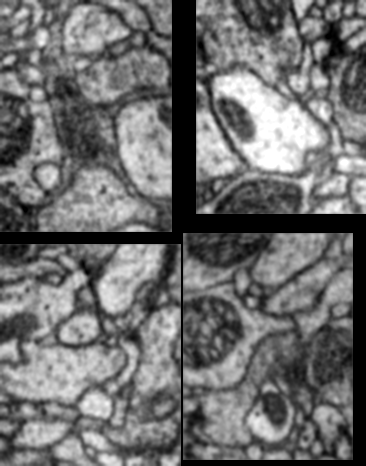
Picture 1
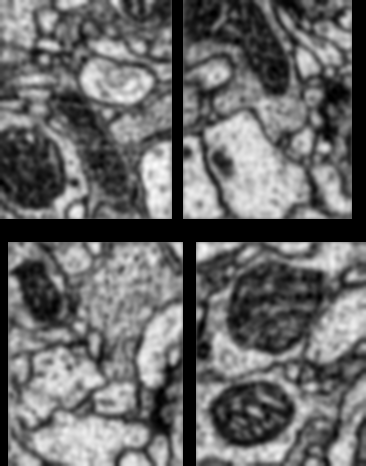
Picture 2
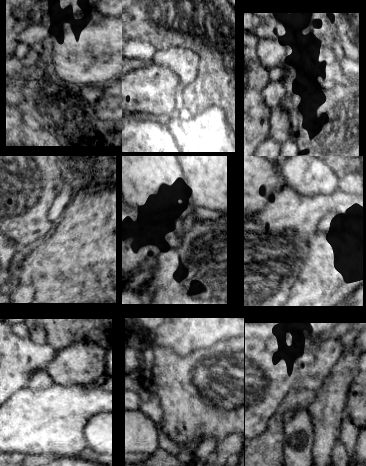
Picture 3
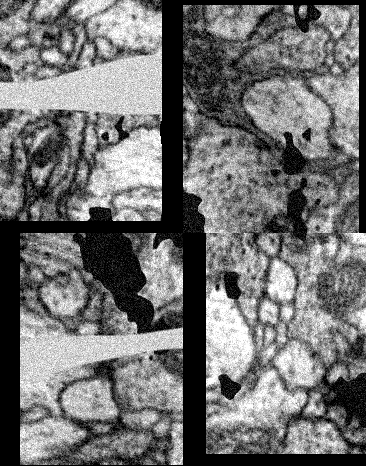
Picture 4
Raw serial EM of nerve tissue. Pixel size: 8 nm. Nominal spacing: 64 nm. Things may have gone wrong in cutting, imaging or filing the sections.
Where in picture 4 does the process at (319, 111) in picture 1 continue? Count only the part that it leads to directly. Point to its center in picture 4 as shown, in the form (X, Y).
(298, 365)

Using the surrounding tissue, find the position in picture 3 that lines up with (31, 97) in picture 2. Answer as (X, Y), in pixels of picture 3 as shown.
(16, 104)

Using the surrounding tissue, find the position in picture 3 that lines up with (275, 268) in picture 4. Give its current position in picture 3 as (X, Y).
(272, 117)

